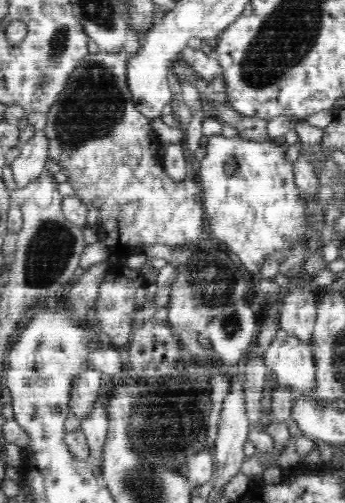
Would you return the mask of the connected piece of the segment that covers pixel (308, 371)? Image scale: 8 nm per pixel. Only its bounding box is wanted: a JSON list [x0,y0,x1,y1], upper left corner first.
[264,328,317,396]

